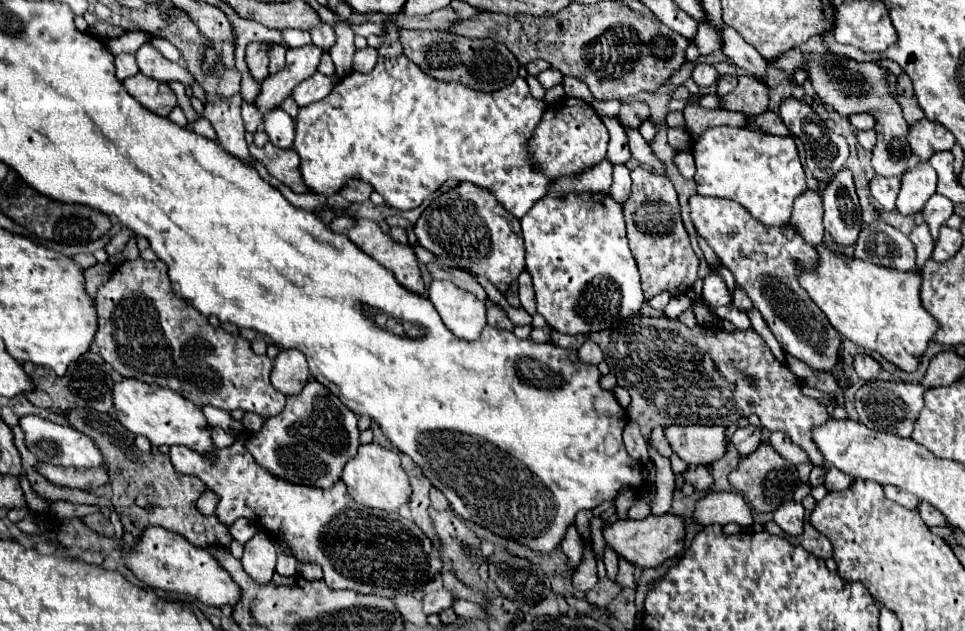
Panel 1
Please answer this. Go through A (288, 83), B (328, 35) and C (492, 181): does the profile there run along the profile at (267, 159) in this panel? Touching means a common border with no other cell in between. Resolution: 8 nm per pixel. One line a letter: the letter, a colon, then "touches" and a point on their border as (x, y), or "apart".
A: apart
B: apart
C: touches (299, 168)

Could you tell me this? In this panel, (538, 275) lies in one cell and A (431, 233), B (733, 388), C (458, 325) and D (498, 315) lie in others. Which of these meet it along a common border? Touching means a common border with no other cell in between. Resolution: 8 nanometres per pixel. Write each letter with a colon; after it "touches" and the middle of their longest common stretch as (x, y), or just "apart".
A: touches (524, 243)
B: touches (594, 331)
C: apart
D: apart

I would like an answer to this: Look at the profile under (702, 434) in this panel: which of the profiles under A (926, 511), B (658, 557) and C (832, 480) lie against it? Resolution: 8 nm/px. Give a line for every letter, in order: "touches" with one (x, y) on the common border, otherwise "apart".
A: apart
B: apart
C: apart

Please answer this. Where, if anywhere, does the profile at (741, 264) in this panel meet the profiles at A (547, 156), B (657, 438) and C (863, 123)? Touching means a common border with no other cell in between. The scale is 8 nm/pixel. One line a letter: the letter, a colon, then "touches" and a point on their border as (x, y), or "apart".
A: apart
B: apart
C: apart

